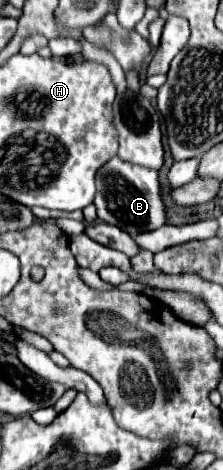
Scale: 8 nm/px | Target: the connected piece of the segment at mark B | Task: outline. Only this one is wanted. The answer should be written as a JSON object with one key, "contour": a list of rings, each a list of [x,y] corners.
{"contour":[[[115,156],[97,170],[95,184],[97,184],[97,194],[95,194],[93,204],[97,208],[97,218],[101,222],[121,226],[121,230],[133,236],[155,230],[165,224],[165,206],[163,206],[161,192],[159,192],[157,170],[131,164]]]}

